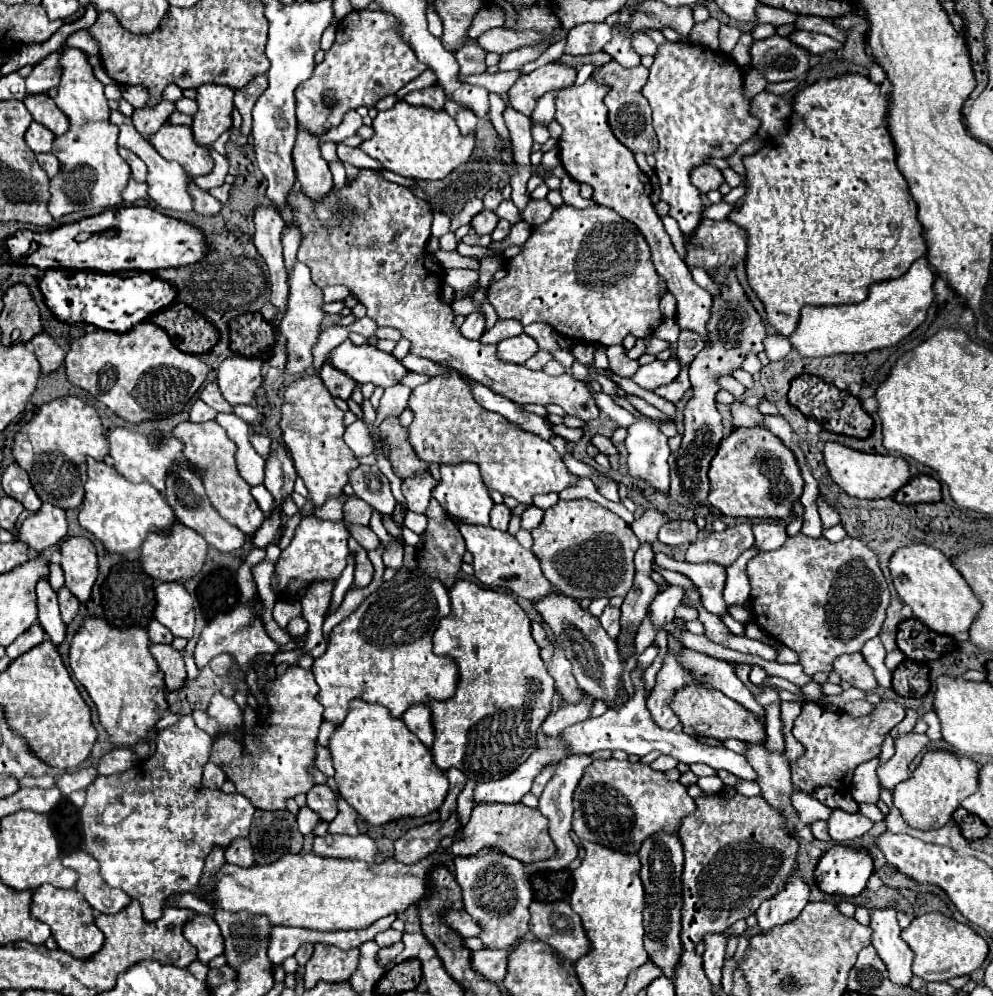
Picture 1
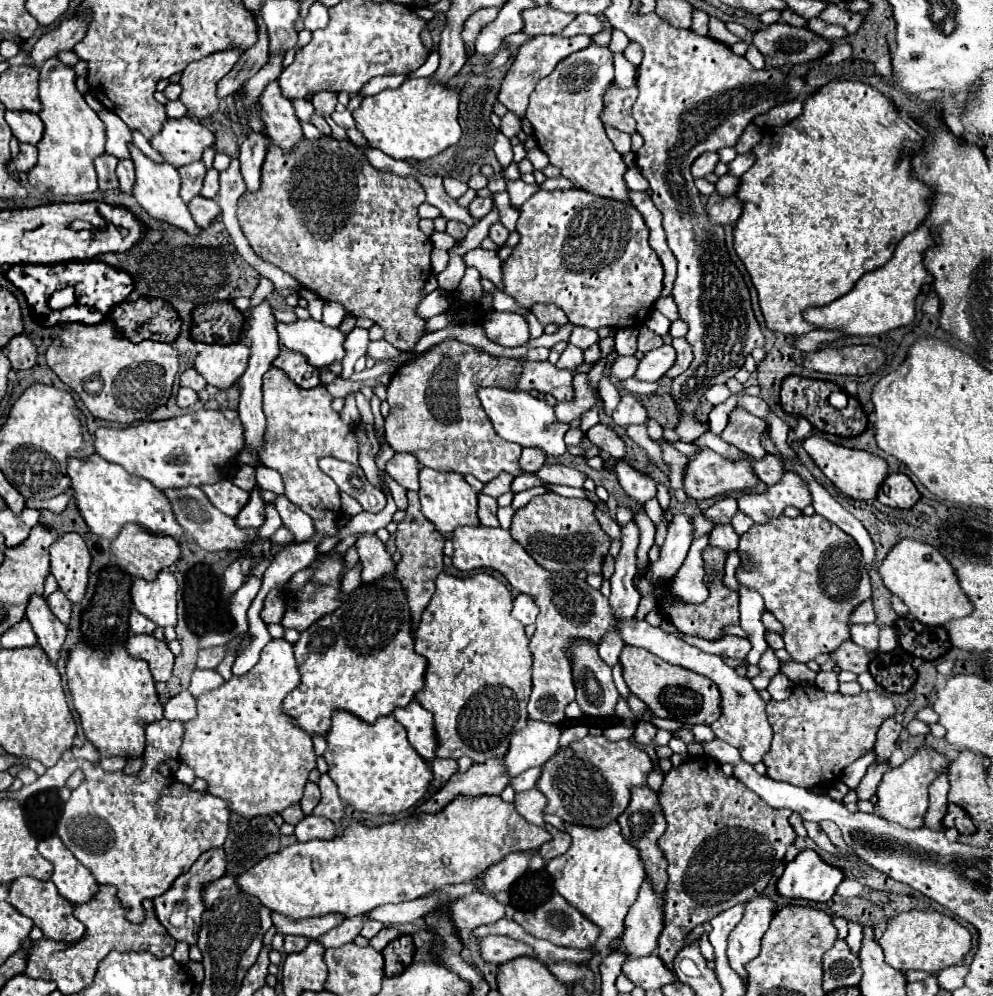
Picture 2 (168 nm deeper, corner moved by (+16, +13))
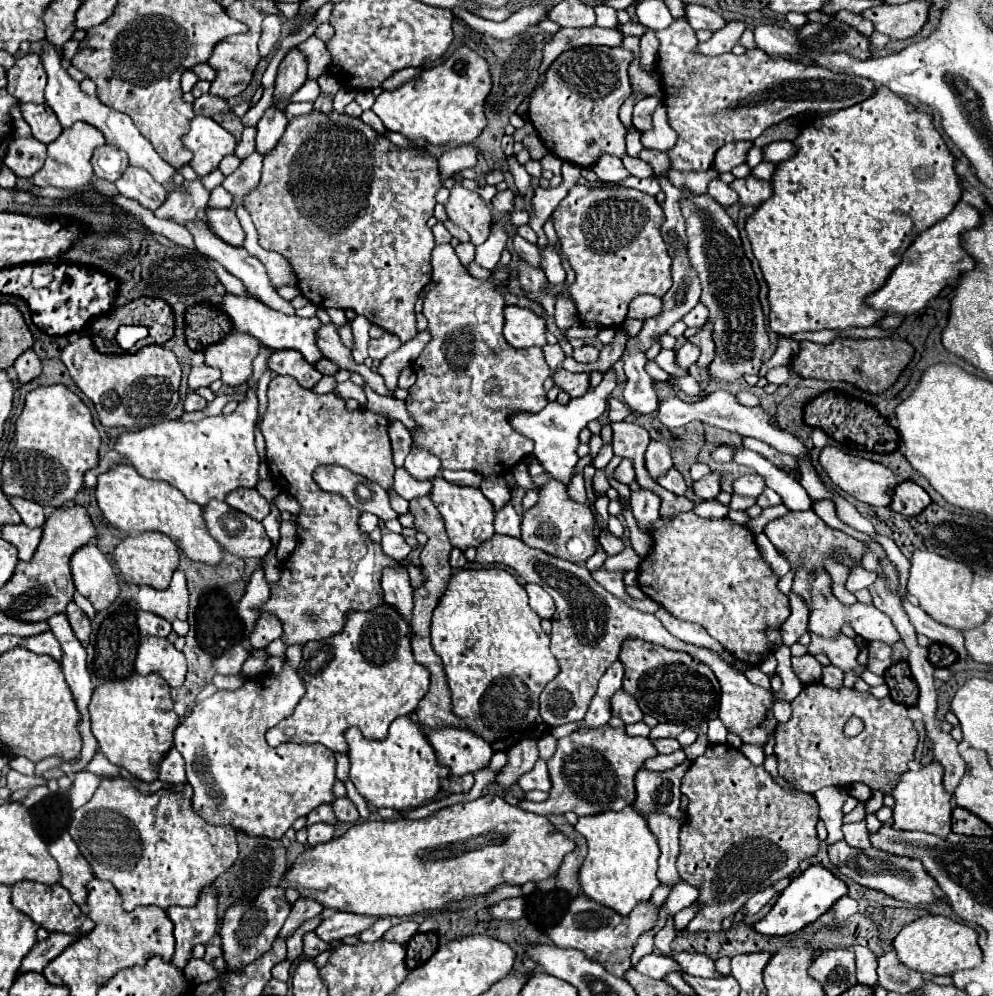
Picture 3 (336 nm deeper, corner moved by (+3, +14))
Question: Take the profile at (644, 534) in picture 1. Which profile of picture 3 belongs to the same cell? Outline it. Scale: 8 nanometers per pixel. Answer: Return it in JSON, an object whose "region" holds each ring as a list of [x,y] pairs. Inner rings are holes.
{"region":[[[651,442],[649,448],[647,448],[647,454],[645,454],[645,468],[649,472],[649,476],[653,480],[665,476],[673,466],[673,460],[671,460],[671,450],[667,444],[663,442]]]}

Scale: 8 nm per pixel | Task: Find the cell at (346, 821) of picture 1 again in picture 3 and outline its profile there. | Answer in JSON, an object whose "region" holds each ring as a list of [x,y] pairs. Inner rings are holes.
{"region":[[[347,796],[345,798],[335,798],[333,812],[335,812],[337,820],[341,820],[341,822],[357,822],[359,820],[359,812]]]}

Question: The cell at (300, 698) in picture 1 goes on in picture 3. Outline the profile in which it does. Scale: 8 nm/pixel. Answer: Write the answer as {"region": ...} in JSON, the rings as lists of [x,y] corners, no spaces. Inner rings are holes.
{"region":[[[283,658],[283,668],[277,676],[261,676],[249,680],[237,690],[217,690],[213,696],[205,698],[193,708],[193,714],[187,720],[181,720],[175,728],[175,748],[185,758],[187,782],[193,786],[193,808],[201,818],[215,826],[231,824],[237,830],[243,830],[251,836],[269,836],[283,838],[283,834],[293,826],[299,816],[307,816],[313,808],[323,802],[333,802],[333,782],[335,782],[335,756],[323,744],[295,744],[285,742],[277,748],[269,746],[265,732],[287,718],[301,696],[305,694],[305,682],[299,676],[299,670]]]}

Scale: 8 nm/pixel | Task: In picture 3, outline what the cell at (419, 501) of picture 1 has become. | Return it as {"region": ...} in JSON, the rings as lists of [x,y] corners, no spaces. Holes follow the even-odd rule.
{"region":[[[411,448],[409,456],[405,458],[405,470],[417,480],[435,478],[439,468],[441,468],[441,460],[437,460],[435,456],[429,456],[429,452],[421,452],[419,448]]]}

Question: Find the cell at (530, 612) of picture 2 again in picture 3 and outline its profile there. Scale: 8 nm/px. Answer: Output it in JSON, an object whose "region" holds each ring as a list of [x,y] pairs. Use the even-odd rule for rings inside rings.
{"region":[[[525,584],[525,590],[529,594],[529,606],[541,618],[553,618],[553,614],[555,614],[555,602],[553,602],[553,598],[545,590],[535,586],[535,584]]]}

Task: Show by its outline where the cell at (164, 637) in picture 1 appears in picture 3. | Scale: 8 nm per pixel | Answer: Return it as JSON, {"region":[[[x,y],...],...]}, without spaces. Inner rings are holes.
{"region":[[[139,610],[137,612],[137,626],[141,636],[159,636],[159,638],[167,638],[167,634],[171,632],[171,622],[159,618],[153,612],[145,612]]]}

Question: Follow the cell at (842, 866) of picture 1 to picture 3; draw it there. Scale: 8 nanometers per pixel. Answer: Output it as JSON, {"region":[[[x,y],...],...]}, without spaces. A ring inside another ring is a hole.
{"region":[[[811,864],[811,866],[807,866],[807,870],[803,870],[795,878],[791,878],[789,886],[781,892],[781,896],[775,902],[775,906],[771,908],[771,912],[763,920],[759,920],[753,928],[765,936],[793,934],[793,932],[801,930],[803,926],[811,924],[813,920],[817,920],[823,912],[827,912],[845,894],[847,894],[847,884],[843,880],[839,880],[835,874],[831,874],[825,866]]]}

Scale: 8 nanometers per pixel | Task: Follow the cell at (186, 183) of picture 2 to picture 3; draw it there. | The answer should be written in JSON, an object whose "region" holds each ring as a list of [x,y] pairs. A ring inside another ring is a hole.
{"region":[[[201,178],[187,180],[181,184],[181,188],[177,188],[167,196],[165,204],[161,204],[161,208],[155,210],[155,216],[169,218],[169,220],[173,218],[175,222],[183,224],[187,220],[193,220],[199,210],[207,208],[209,196],[211,196],[211,190],[203,186]]]}

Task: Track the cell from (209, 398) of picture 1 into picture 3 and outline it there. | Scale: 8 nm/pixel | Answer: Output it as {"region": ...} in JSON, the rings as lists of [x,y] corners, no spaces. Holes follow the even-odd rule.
{"region":[[[207,364],[193,366],[189,374],[189,388],[197,390],[203,386],[211,386],[215,380],[219,380],[219,372],[215,368],[209,368]]]}

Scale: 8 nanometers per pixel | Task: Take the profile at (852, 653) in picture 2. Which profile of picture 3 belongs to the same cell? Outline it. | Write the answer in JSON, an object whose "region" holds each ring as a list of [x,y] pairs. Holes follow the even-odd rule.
{"region":[[[871,642],[867,646],[869,650],[869,660],[867,660],[867,668],[877,674],[883,676],[883,672],[893,664],[891,662],[891,646],[887,644],[879,644],[879,642]]]}

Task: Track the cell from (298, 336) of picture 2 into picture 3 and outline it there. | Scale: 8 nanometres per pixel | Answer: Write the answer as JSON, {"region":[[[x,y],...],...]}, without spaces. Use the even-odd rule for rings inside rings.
{"region":[[[225,294],[223,302],[219,306],[231,318],[237,332],[247,332],[247,334],[255,336],[261,344],[265,344],[265,346],[269,346],[273,350],[299,350],[309,364],[317,364],[323,358],[323,354],[321,354],[321,350],[317,346],[317,338],[319,338],[317,332],[319,332],[319,328],[323,324],[321,324],[321,320],[317,316],[313,316],[313,318],[287,316],[287,314],[281,314],[281,312],[261,304],[255,298],[233,296],[233,294]]]}

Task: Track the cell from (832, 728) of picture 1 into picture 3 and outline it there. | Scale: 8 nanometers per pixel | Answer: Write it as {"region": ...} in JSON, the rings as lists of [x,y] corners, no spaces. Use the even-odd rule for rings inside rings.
{"region":[[[815,682],[805,684],[791,706],[791,718],[775,730],[775,756],[779,774],[801,792],[813,794],[823,786],[845,788],[853,782],[863,782],[871,790],[889,792],[913,760],[917,730],[907,714],[907,706],[895,702],[891,696],[875,698],[871,692],[857,692],[845,686],[833,690]],[[853,716],[861,718],[865,728],[859,736],[849,738],[843,734],[843,726]]]}

